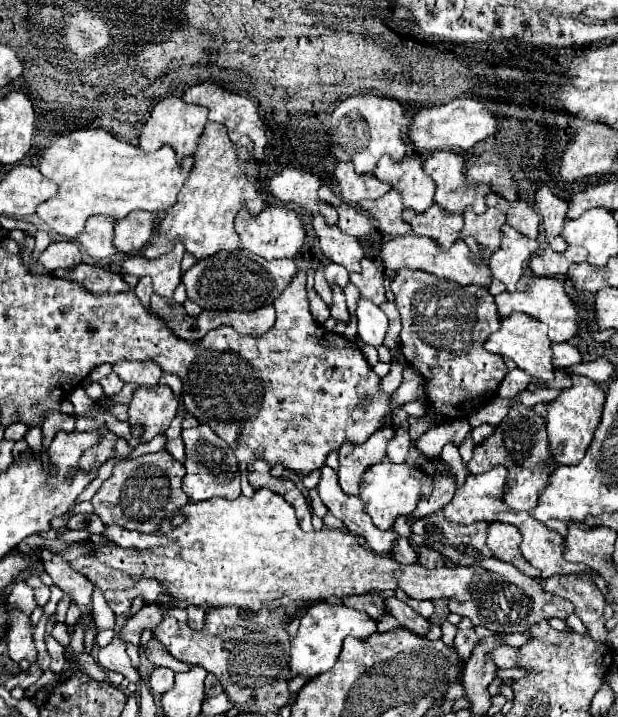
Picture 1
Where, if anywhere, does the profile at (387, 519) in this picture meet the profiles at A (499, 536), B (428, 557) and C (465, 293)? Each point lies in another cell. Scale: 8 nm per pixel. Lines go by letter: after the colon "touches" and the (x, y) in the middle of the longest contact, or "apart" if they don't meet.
A: apart
B: apart
C: touches (429, 479)

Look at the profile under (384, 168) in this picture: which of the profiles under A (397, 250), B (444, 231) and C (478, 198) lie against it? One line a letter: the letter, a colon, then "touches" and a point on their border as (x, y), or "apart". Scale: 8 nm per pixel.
A: apart
B: touches (415, 212)
C: touches (429, 178)

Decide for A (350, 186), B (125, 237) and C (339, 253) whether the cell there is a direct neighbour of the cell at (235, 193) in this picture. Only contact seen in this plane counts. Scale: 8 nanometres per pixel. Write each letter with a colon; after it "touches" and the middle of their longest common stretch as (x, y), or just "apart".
A: apart
B: touches (147, 242)
C: apart

